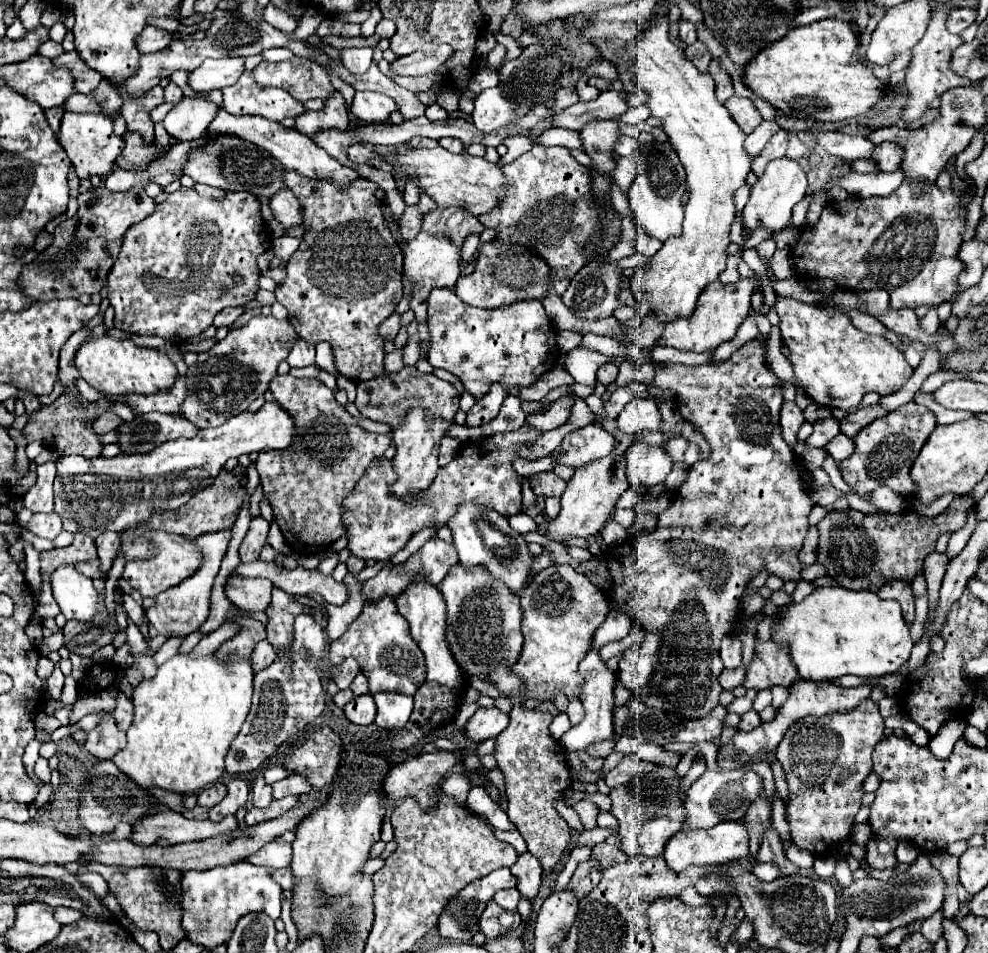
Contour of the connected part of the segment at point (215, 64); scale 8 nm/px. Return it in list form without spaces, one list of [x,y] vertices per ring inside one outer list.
[[[245,57],[207,59],[199,69],[189,73],[189,87],[193,91],[213,91],[235,85],[241,73],[245,71],[243,63]]]

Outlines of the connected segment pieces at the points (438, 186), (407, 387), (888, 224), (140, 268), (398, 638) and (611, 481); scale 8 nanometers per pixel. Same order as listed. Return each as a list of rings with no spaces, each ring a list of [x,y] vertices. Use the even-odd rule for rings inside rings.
[[[397,147],[397,177],[411,179],[415,175],[419,193],[429,195],[441,209],[461,207],[467,209],[471,215],[481,215],[493,209],[505,197],[505,177],[501,169],[493,163],[485,161],[483,157],[473,155],[453,155],[443,147],[435,149],[419,149],[419,147]]]
[[[403,367],[399,373],[383,373],[377,379],[363,381],[357,385],[357,399],[355,399],[357,409],[361,411],[363,417],[379,423],[387,423],[393,429],[397,429],[403,423],[403,417],[407,415],[409,407],[421,407],[429,409],[437,419],[443,421],[453,421],[455,413],[459,411],[459,397],[457,391],[451,383],[429,375],[429,373],[419,373],[415,367]]]
[[[903,181],[903,185],[889,197],[845,199],[831,201],[823,207],[823,215],[813,229],[801,231],[795,245],[789,247],[789,255],[801,277],[833,279],[839,289],[885,289],[891,295],[893,309],[915,309],[921,305],[939,307],[955,293],[955,281],[963,271],[963,263],[957,253],[961,247],[961,233],[965,231],[967,209],[959,207],[961,199],[971,189],[957,193],[953,187],[941,191],[937,185],[923,185],[923,193],[917,193]]]
[[[179,187],[167,195],[149,217],[131,225],[123,237],[119,259],[107,277],[109,303],[115,309],[115,327],[127,333],[157,335],[163,339],[201,335],[219,311],[225,307],[243,307],[255,299],[259,291],[257,257],[267,249],[271,249],[271,235],[261,217],[261,203],[253,193],[225,191],[221,199],[213,199],[201,197],[195,189]],[[235,275],[241,275],[243,283],[233,283]],[[223,287],[229,289],[227,295],[223,295]]]
[[[383,597],[383,601],[363,607],[361,615],[349,625],[347,633],[337,641],[331,641],[329,661],[333,665],[339,665],[345,657],[355,657],[359,661],[361,671],[369,679],[371,693],[395,691],[413,695],[425,683],[427,669],[423,651],[413,641],[407,619],[403,619],[403,615],[397,611],[397,605],[391,597]]]
[[[609,455],[603,457],[599,461],[595,461],[595,465],[589,465],[587,469],[579,469],[575,471],[573,479],[567,483],[565,493],[561,495],[561,511],[559,515],[549,521],[547,527],[547,539],[561,543],[567,547],[567,539],[575,539],[575,537],[591,537],[595,533],[599,533],[607,519],[611,517],[611,511],[617,503],[617,499],[621,497],[621,493],[627,489],[627,473],[625,473],[625,461],[623,455]]]

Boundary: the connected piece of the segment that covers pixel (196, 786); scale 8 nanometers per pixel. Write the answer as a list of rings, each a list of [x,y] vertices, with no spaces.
[[[177,653],[173,659],[169,659],[165,665],[161,665],[157,669],[157,675],[153,681],[143,681],[135,693],[133,693],[133,705],[135,705],[135,717],[133,717],[133,723],[127,731],[127,747],[123,751],[119,751],[115,757],[113,757],[113,763],[119,767],[119,771],[123,771],[131,781],[135,781],[141,789],[151,789],[151,787],[159,787],[159,789],[165,789],[165,791],[173,791],[173,793],[199,793],[207,787],[211,787],[213,783],[217,783],[225,771],[225,755],[233,743],[233,739],[237,737],[247,713],[249,713],[249,707],[251,707],[251,693],[253,693],[253,671],[249,667],[249,659],[235,659],[231,657],[227,665],[219,663],[217,655],[207,655],[207,657],[201,657],[201,659],[193,659],[189,655],[183,655],[183,653]]]

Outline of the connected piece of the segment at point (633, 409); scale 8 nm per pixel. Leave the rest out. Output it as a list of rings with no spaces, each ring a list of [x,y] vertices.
[[[641,397],[625,405],[625,409],[617,417],[617,425],[619,425],[619,431],[629,435],[661,431],[661,415],[657,405],[651,399]]]

